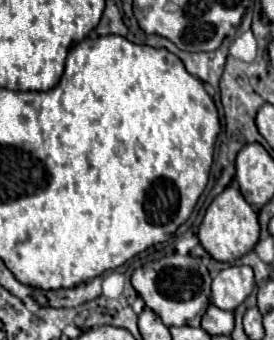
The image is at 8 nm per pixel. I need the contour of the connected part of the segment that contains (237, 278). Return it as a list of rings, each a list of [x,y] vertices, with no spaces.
[[[248,265],[222,269],[212,281],[212,303],[218,309],[234,311],[254,289],[254,273]]]

